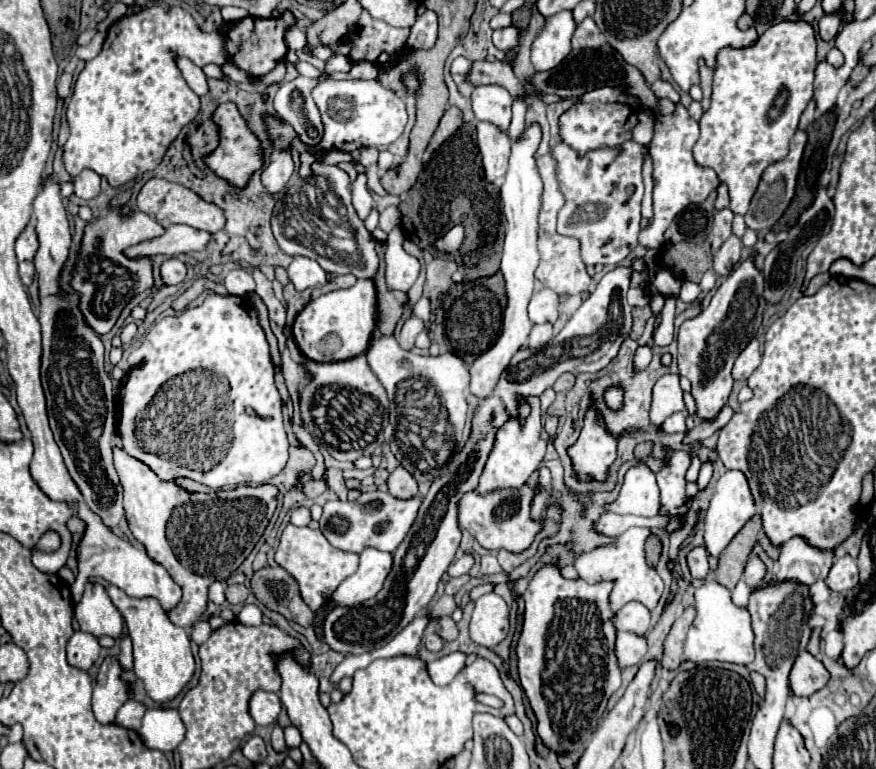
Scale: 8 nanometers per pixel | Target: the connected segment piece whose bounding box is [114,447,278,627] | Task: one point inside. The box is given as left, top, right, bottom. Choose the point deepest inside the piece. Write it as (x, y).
(198, 538)

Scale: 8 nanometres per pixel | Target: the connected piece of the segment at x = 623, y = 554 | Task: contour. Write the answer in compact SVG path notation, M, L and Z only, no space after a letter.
M630 527L612 545L598 547L598 549L594 549L590 553L580 555L574 561L574 567L576 567L578 575L584 581L588 581L588 583L596 583L600 579L614 579L614 589L612 589L612 595L610 595L610 607L612 607L612 611L618 611L628 601L640 601L648 609L654 609L658 605L660 597L662 597L664 583L662 583L660 575L656 573L656 569L648 567L646 557L644 557L644 543L646 543L648 535L650 535L648 529Z

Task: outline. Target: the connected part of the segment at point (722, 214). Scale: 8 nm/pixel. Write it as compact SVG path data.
M728 207L716 211L714 225L712 225L712 233L710 233L712 251L718 251L720 245L732 235L732 217L734 217L734 213Z

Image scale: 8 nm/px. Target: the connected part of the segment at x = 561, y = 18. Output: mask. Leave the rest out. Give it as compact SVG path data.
M562 11L546 19L544 31L532 45L532 65L536 71L552 71L568 57L574 29L576 23L570 11Z

